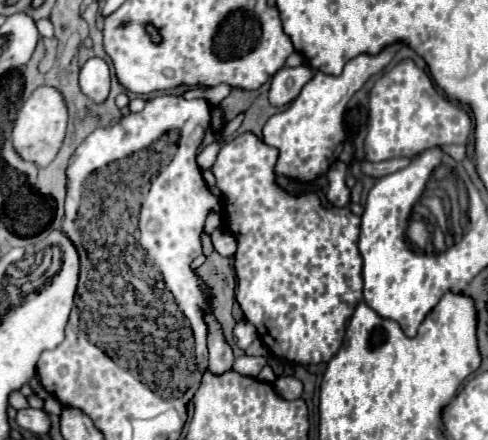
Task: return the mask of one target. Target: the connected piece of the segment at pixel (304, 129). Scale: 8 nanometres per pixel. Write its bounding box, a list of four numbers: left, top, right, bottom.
[262,44,400,182]

